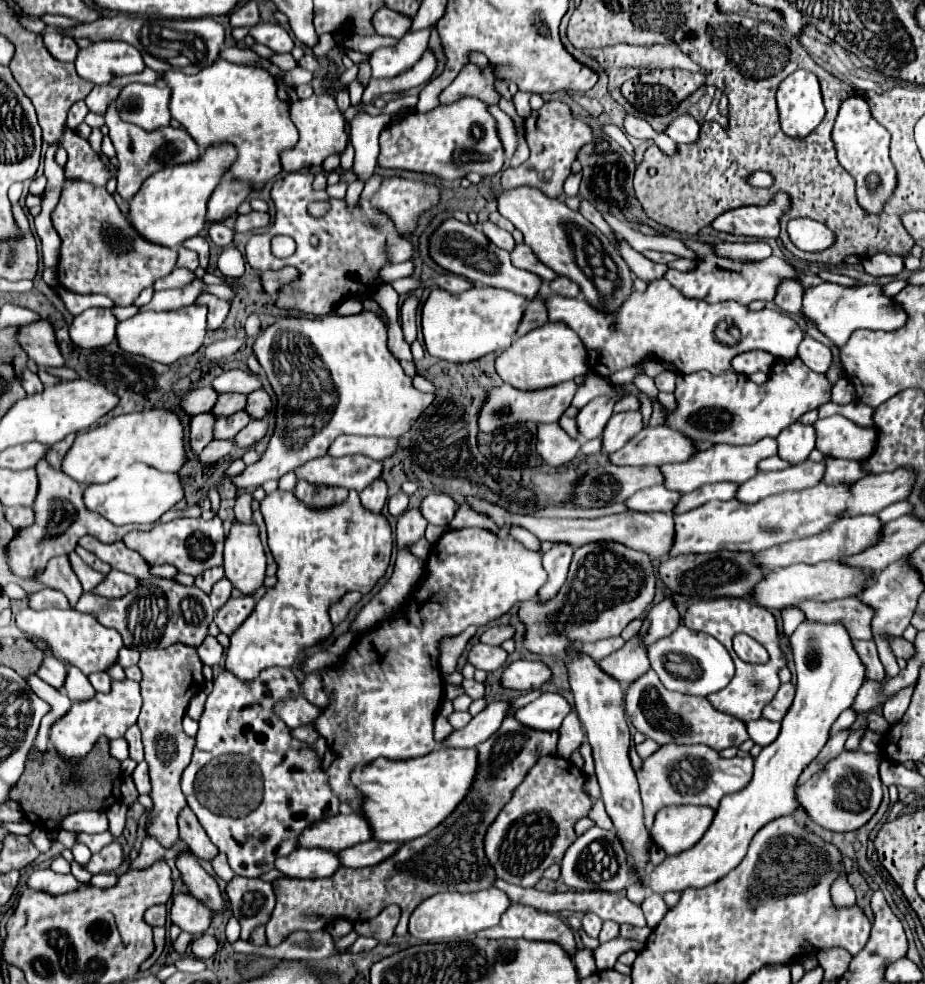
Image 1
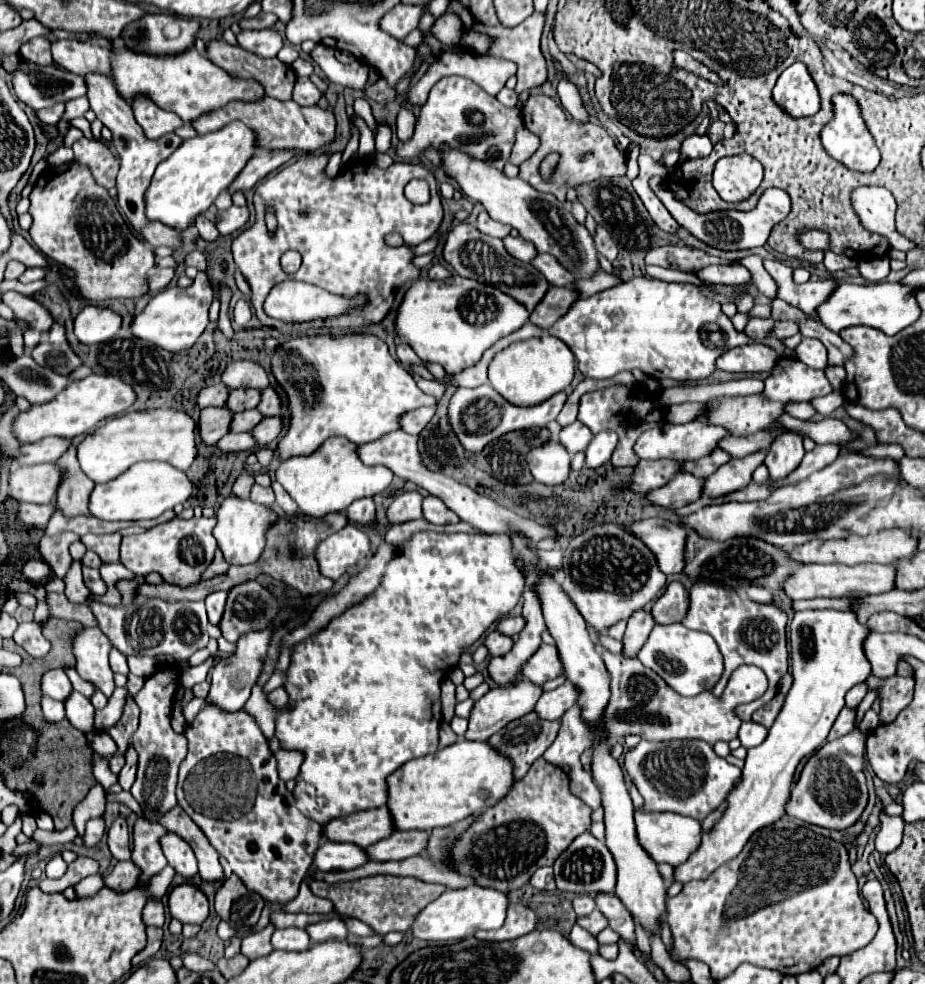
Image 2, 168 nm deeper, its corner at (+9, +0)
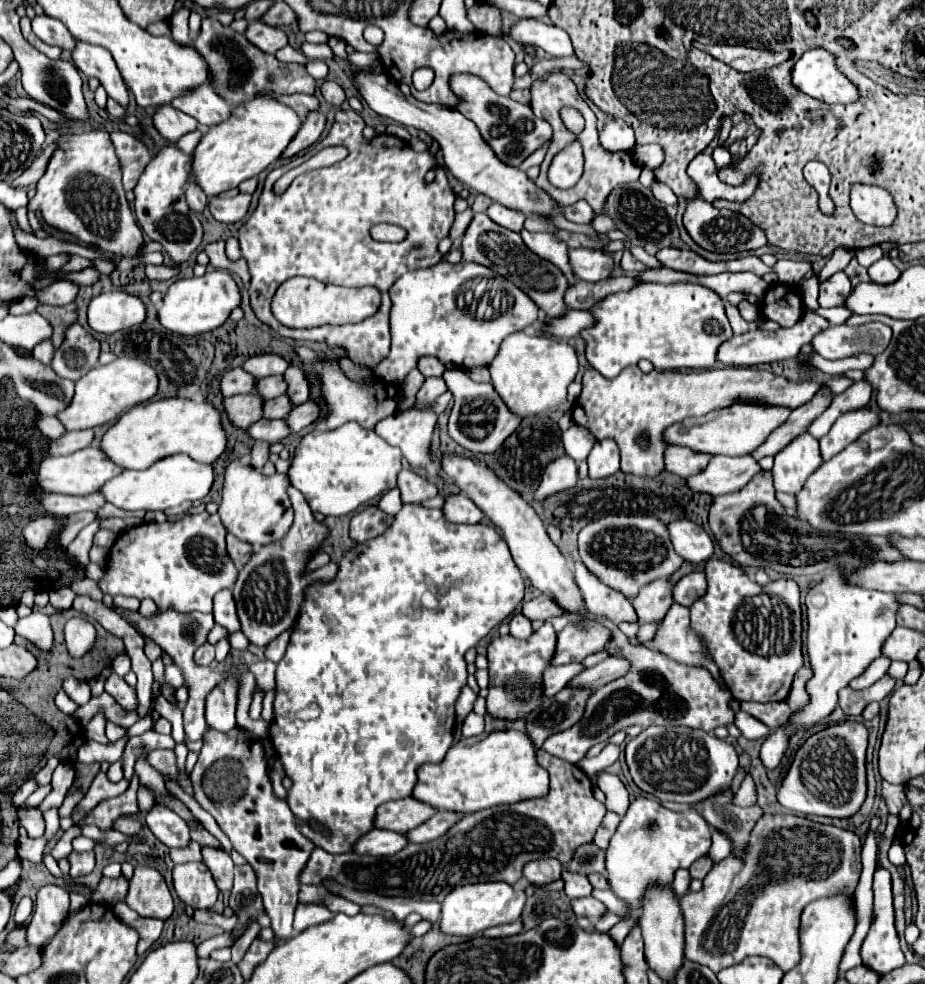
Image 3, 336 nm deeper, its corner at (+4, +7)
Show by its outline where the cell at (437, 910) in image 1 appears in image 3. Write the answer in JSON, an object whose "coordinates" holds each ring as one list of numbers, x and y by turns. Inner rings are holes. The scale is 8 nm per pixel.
{"coordinates":[[471,883,455,887,455,891,451,891,443,901,441,931,447,935,474,937,489,927,515,923,523,913,525,899,525,891,509,883]]}

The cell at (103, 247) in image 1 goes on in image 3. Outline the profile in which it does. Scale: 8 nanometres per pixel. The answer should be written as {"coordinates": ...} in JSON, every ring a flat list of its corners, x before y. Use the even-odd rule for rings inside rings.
{"coordinates":[[109,131,61,135,55,141,55,153,47,171,37,183,37,195,29,201,29,209,41,211,45,225,59,227,103,253,133,257,143,243,143,233,123,191,119,157,115,155,115,147,111,147]]}

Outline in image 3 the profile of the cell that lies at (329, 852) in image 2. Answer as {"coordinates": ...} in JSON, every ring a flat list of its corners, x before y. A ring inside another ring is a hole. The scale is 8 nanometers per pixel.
{"coordinates":[[373,829,367,835,363,835,357,845,355,853,361,855,375,855,375,857,385,857,385,855,395,855,407,845,407,835,397,833,397,831,387,831,387,829]]}

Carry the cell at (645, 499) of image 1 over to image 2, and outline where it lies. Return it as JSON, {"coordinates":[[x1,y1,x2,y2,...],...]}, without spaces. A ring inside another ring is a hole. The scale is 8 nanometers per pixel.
{"coordinates":[[676,474,674,478,670,478,666,486,648,492,646,500,664,508,682,508,698,500,700,490,702,490,702,480,694,478,692,474]]}

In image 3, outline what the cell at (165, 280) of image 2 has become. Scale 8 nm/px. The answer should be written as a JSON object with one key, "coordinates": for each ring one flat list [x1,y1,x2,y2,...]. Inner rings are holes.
{"coordinates":[[147,265,145,267,145,273,147,273,147,277,153,281,153,279,171,279,171,277,175,277,177,275,177,267,173,267,173,265]]}

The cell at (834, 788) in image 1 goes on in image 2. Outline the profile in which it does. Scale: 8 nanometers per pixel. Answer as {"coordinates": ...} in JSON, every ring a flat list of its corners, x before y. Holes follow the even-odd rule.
{"coordinates":[[852,730,836,742,826,742,804,766,796,786,792,788,786,814,808,824,816,824,830,830,846,830,866,808,868,788,864,776,864,746,866,734]]}

